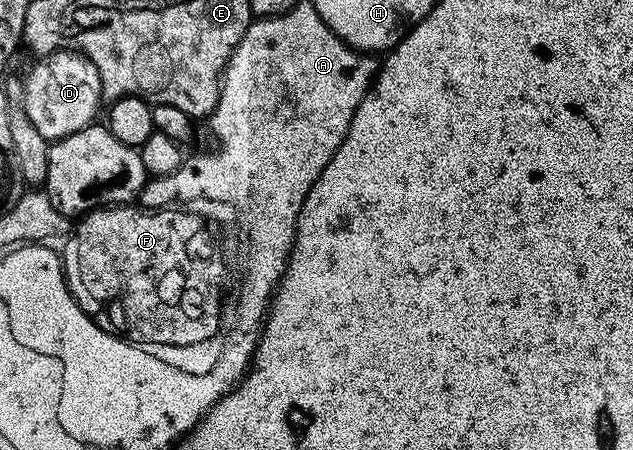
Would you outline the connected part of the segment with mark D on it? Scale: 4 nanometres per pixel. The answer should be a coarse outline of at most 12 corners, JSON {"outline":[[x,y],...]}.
{"outline":[[53,52],[25,76],[23,105],[49,142],[90,128],[97,66]]}

